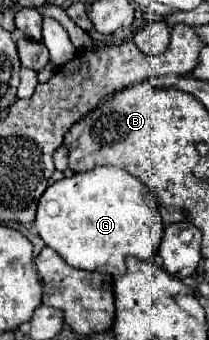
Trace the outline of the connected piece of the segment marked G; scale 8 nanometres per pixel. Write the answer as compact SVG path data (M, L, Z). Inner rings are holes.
M94 166L46 188L36 212L38 236L70 266L82 270L124 274L126 256L148 260L160 246L164 226L146 186L122 168Z

